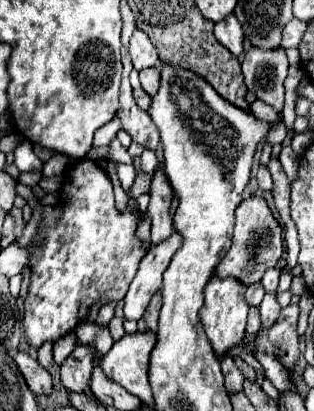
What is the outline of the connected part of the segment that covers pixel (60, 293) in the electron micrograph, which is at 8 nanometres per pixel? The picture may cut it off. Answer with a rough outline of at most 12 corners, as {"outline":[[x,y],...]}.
{"outline":[[91,159],[31,241],[29,345],[121,301],[147,253]]}

